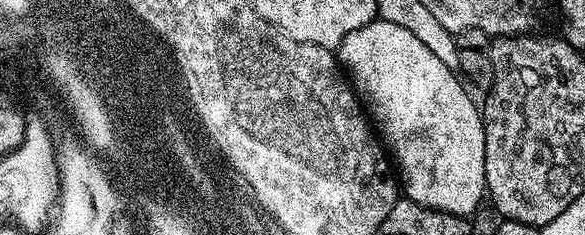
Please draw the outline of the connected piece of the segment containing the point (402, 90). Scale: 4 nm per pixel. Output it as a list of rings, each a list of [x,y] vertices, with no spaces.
[[[375,19],[363,27],[359,27],[359,31],[351,31],[351,35],[347,35],[347,39],[343,39],[343,43],[337,46],[335,56],[343,66],[344,72],[351,78],[351,84],[358,98],[363,102],[364,108],[367,110],[368,116],[371,118],[372,124],[375,126],[376,132],[383,142],[384,148],[391,154],[396,168],[397,165],[401,168],[399,177],[403,182],[404,196],[415,204],[423,206],[424,209],[433,210],[434,213],[448,213],[451,217],[463,218],[468,218],[474,214],[478,206],[482,204],[483,198],[487,193],[485,187],[485,128],[481,122],[481,109],[478,102],[476,105],[469,98],[470,90],[463,84],[462,78],[454,70],[444,65],[430,48],[425,47],[406,28],[380,19]]]

